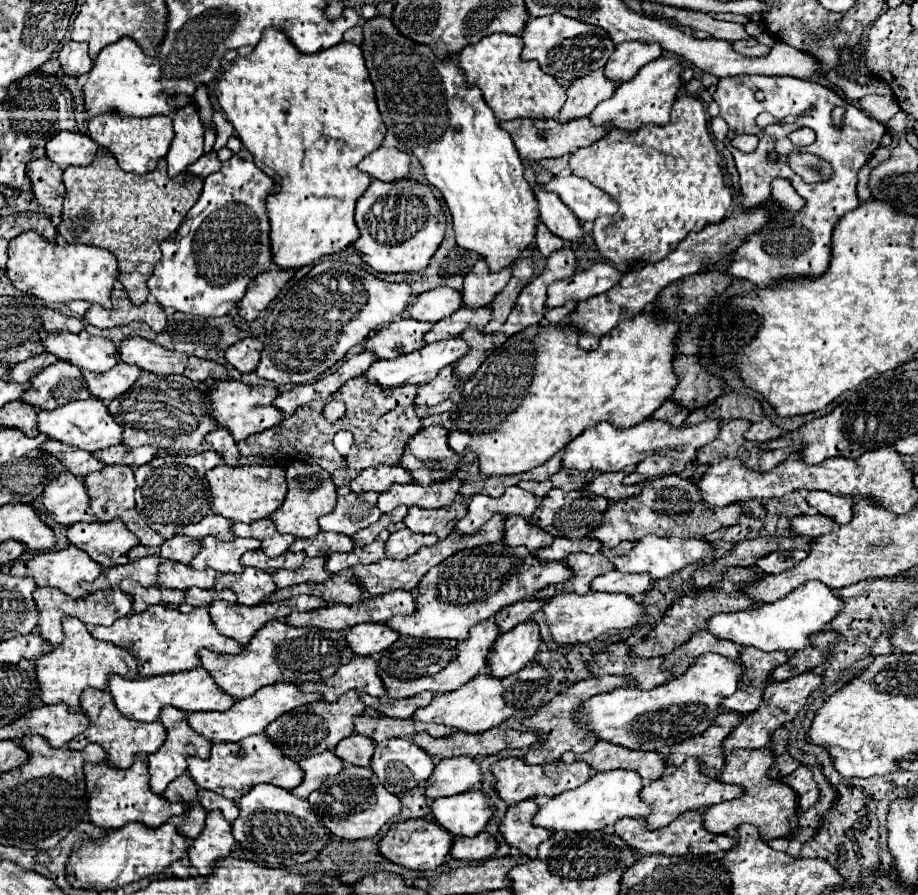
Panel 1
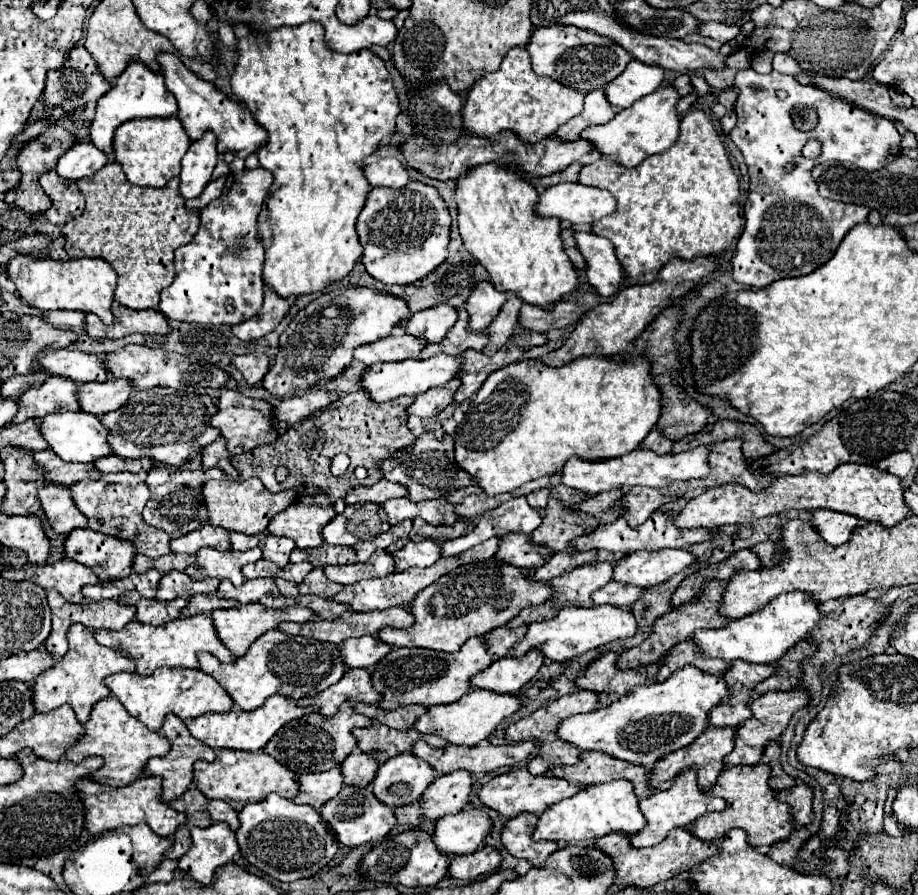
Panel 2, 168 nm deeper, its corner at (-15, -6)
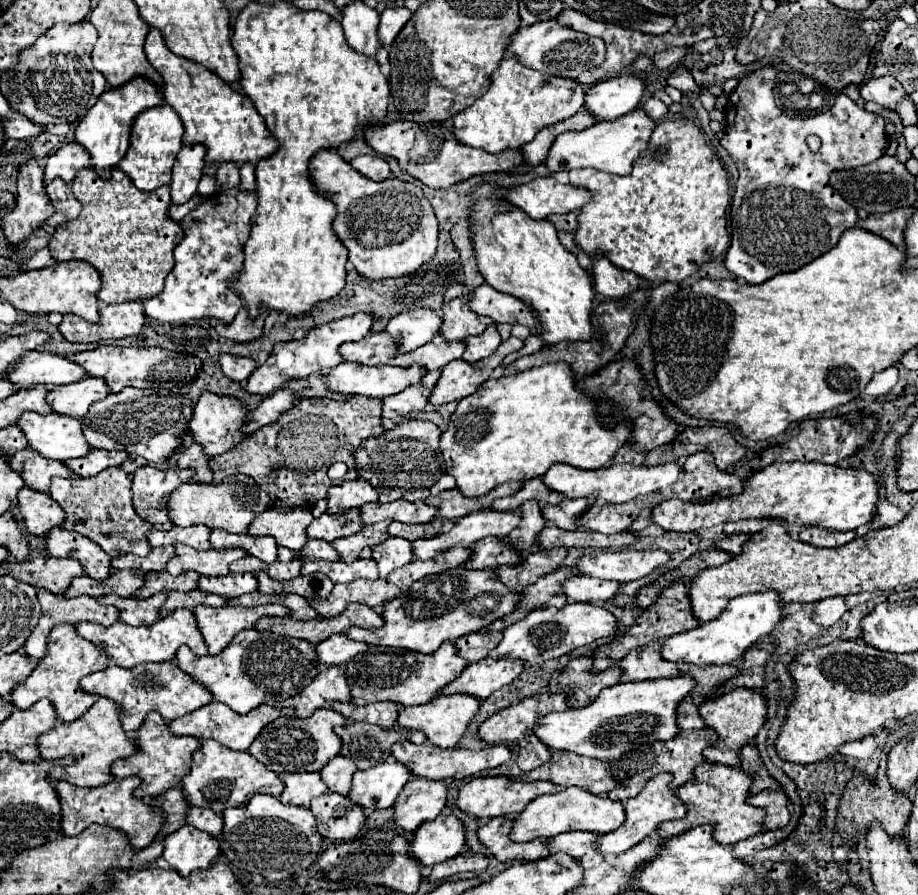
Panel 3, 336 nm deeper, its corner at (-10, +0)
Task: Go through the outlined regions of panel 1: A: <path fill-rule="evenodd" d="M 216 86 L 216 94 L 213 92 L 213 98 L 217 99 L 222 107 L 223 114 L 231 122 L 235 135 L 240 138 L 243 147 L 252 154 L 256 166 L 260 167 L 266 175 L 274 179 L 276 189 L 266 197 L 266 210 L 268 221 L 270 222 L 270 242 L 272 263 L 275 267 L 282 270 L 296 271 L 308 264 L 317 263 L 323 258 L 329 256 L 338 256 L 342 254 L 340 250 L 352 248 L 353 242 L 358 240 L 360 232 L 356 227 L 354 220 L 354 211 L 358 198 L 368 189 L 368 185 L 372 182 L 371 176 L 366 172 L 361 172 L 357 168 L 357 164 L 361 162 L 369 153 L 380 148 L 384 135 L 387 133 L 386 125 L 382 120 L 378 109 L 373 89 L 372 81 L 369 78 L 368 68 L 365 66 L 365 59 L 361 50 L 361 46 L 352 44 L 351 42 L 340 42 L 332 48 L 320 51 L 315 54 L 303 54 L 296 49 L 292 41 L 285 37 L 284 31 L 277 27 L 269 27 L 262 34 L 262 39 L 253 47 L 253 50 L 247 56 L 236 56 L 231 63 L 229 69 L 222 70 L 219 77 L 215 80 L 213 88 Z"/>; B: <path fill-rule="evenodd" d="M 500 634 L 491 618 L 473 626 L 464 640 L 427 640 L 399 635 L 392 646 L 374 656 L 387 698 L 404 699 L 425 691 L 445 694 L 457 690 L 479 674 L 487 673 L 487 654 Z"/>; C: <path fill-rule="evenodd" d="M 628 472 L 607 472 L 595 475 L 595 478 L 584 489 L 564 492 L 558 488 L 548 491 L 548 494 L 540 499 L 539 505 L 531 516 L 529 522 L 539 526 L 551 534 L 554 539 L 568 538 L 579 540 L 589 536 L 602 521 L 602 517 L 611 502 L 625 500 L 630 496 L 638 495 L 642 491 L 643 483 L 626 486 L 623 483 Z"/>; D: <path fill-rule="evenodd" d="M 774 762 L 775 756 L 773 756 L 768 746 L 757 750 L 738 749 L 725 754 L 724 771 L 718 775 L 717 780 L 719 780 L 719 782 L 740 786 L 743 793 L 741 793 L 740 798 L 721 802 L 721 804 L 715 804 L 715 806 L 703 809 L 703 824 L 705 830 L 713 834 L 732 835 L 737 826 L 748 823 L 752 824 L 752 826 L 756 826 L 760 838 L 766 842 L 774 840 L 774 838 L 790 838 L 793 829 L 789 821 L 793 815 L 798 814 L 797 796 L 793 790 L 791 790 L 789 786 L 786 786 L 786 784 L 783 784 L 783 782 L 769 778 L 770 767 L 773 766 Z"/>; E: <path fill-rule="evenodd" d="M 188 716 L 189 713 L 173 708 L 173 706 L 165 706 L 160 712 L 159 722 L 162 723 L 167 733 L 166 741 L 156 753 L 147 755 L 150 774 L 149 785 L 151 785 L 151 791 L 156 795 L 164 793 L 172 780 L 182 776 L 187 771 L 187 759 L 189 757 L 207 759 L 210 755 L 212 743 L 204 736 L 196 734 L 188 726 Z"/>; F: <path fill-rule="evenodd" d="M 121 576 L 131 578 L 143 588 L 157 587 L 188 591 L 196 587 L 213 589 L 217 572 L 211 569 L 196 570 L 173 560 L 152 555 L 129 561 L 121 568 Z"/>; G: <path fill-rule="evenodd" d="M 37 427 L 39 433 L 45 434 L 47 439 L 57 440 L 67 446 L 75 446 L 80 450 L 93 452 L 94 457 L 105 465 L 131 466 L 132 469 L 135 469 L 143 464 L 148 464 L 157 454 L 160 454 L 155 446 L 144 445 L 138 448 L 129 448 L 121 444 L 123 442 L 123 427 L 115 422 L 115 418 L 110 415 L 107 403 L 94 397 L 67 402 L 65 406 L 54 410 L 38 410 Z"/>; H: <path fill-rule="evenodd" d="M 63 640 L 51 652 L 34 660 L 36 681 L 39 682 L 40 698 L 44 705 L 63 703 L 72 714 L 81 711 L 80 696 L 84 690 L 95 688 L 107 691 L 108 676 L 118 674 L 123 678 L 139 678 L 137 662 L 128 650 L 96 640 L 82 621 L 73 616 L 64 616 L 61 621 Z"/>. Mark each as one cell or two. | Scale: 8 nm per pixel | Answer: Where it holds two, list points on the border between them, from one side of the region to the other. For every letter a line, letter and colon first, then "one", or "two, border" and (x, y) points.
A: one
B: one
C: two, border (583, 490), (601, 495), (611, 501)
D: one
E: one
F: two, border (163, 559), (158, 567), (157, 586)
G: two, border (120, 443), (97, 449), (93, 452)
H: one

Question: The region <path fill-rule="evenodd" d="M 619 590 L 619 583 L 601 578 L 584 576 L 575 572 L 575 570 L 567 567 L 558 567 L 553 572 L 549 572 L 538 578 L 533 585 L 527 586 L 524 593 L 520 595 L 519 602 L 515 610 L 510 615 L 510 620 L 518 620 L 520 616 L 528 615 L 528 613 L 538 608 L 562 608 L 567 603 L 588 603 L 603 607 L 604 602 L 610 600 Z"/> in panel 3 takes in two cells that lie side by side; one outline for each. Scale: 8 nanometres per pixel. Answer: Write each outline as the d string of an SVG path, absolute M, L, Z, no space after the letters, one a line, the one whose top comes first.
M558 567L553 572L538 578L533 585L527 586L520 595L518 605L509 617L510 620L518 620L520 616L528 615L538 608L564 607L567 602L562 584L566 578L573 576L574 571L571 568Z
M574 571L562 584L567 603L588 603L603 607L619 590L619 583L601 578L584 576Z

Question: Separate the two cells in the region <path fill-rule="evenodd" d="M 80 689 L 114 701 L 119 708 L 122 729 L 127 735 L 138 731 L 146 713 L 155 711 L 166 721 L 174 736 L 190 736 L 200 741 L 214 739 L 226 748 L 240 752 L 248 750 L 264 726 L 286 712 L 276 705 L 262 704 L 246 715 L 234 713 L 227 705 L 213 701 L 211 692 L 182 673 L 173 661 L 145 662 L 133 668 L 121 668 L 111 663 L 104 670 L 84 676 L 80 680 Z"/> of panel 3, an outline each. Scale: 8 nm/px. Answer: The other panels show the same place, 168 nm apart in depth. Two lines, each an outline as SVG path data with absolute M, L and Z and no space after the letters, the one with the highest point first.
M173 661L145 662L133 668L121 668L111 663L104 670L84 676L80 680L80 689L96 697L114 701L119 708L122 729L127 735L137 732L146 713L151 711L158 712L166 723L170 723L171 720L190 714L213 701L211 692L182 673Z
M212 701L194 712L190 712L190 714L171 720L170 723L167 723L167 726L174 736L190 736L200 741L214 739L232 751L244 752L248 750L248 747L260 734L262 728L267 726L269 722L273 722L275 718L283 716L284 712L286 710L280 710L276 705L262 704L258 708L251 710L249 714L240 715L234 713L227 705Z

